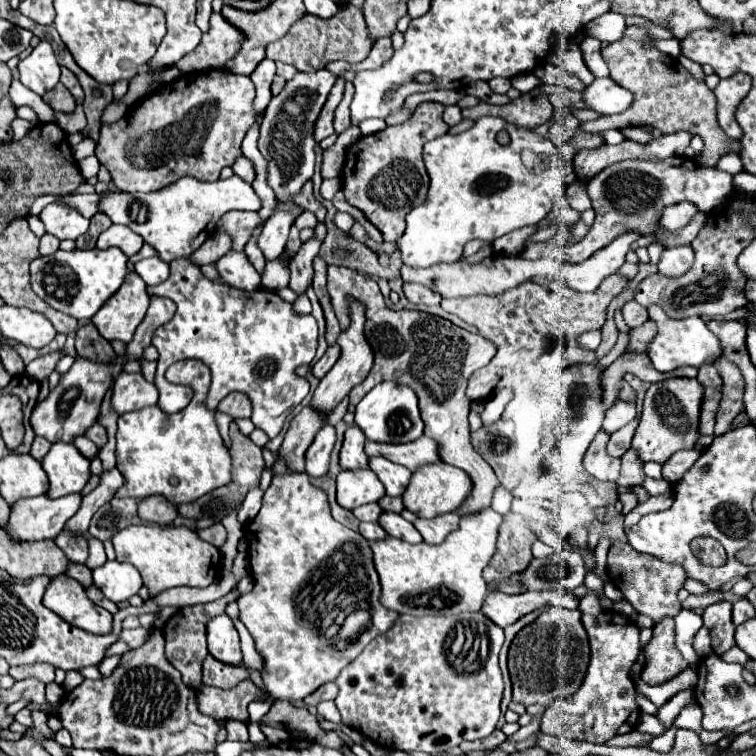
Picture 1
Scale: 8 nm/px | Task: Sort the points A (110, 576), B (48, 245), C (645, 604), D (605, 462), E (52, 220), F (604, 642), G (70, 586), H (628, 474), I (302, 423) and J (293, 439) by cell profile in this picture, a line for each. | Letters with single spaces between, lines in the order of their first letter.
A
B
C
D
E
F
G
H
I J

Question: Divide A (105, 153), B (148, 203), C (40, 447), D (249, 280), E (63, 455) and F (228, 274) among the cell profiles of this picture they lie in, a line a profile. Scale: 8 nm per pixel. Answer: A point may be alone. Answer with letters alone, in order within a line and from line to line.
A
B
C
D F
E

